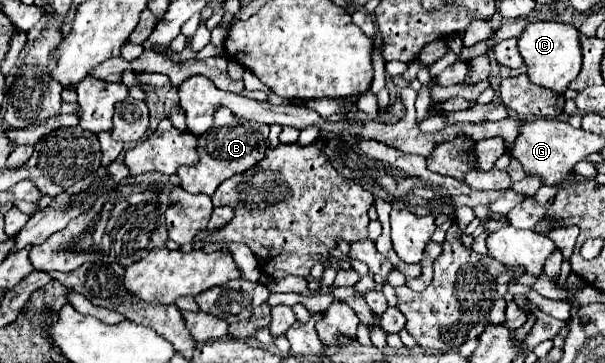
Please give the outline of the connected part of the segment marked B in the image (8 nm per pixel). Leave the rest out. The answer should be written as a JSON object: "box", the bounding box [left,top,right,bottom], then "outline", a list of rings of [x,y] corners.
{"box":[176,109,268,195],"outline":[[[222,109],[222,123],[216,123],[210,129],[210,133],[198,137],[200,161],[190,167],[186,165],[178,167],[176,175],[180,177],[182,189],[186,189],[188,193],[212,195],[222,181],[254,167],[262,159],[266,149],[268,149],[268,125],[234,119],[234,115],[228,109]]]}

